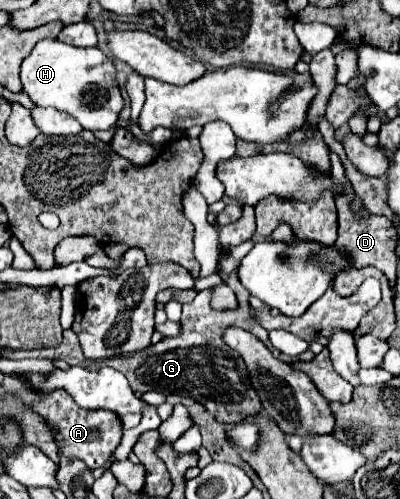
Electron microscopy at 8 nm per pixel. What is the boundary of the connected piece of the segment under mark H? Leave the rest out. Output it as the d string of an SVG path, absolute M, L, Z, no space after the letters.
M43 39L21 65L23 91L39 107L55 107L73 115L83 129L99 131L115 127L125 105L115 79L113 61L97 47L71 47L59 39Z

